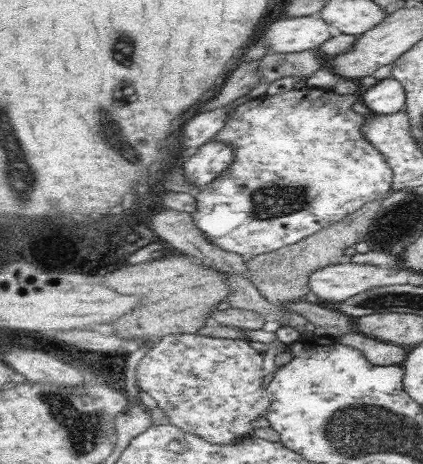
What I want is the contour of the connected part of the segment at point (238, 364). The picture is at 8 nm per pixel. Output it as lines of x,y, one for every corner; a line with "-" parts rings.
194,333
163,334
140,360
136,368
136,384
144,398
168,415
172,424
201,436
212,444
234,444
255,429
252,422
267,415
273,396
264,386
264,353
245,340
210,338

